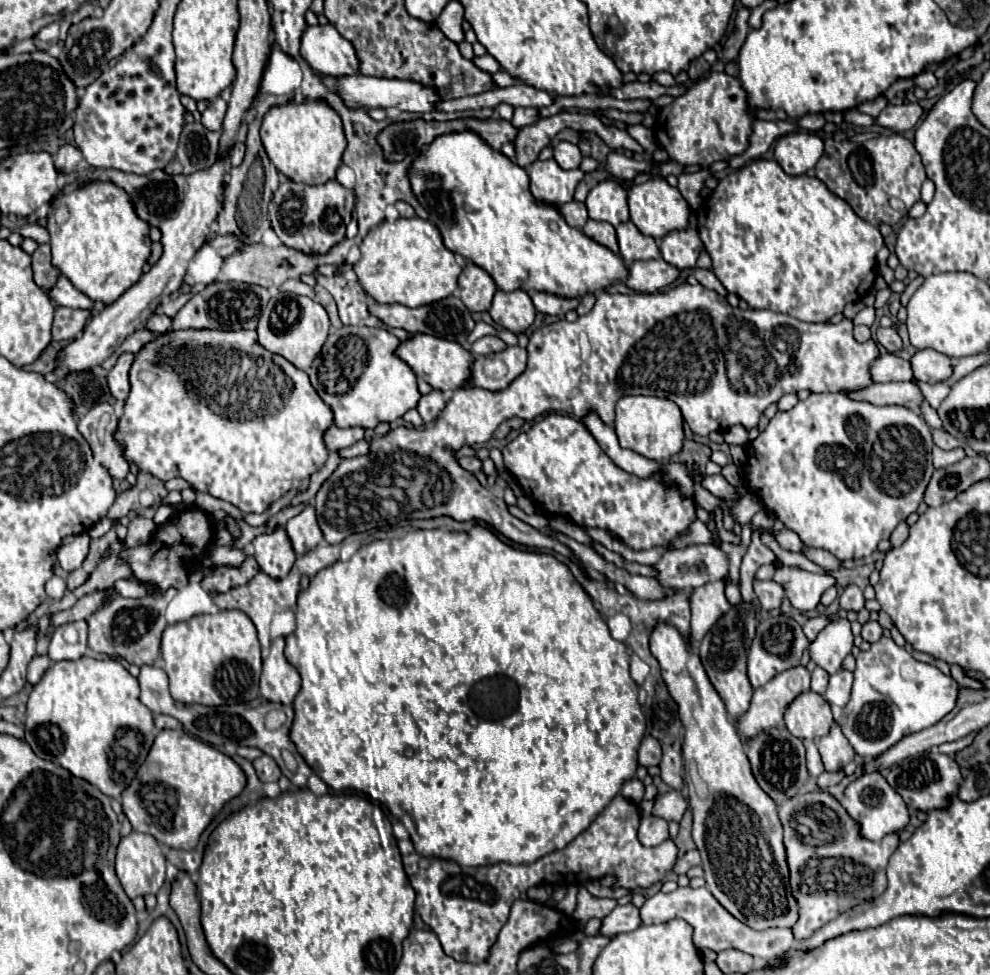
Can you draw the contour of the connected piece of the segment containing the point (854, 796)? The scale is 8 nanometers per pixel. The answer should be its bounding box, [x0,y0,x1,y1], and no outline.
[840,772,908,840]

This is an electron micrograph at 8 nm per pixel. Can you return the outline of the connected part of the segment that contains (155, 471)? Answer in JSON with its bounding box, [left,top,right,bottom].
[116,330,334,514]

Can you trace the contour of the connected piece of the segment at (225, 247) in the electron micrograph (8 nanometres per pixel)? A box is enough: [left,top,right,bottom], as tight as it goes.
[212,234,242,258]

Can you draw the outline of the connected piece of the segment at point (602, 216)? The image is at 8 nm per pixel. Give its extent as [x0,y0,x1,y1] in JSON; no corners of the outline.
[586,180,628,226]

